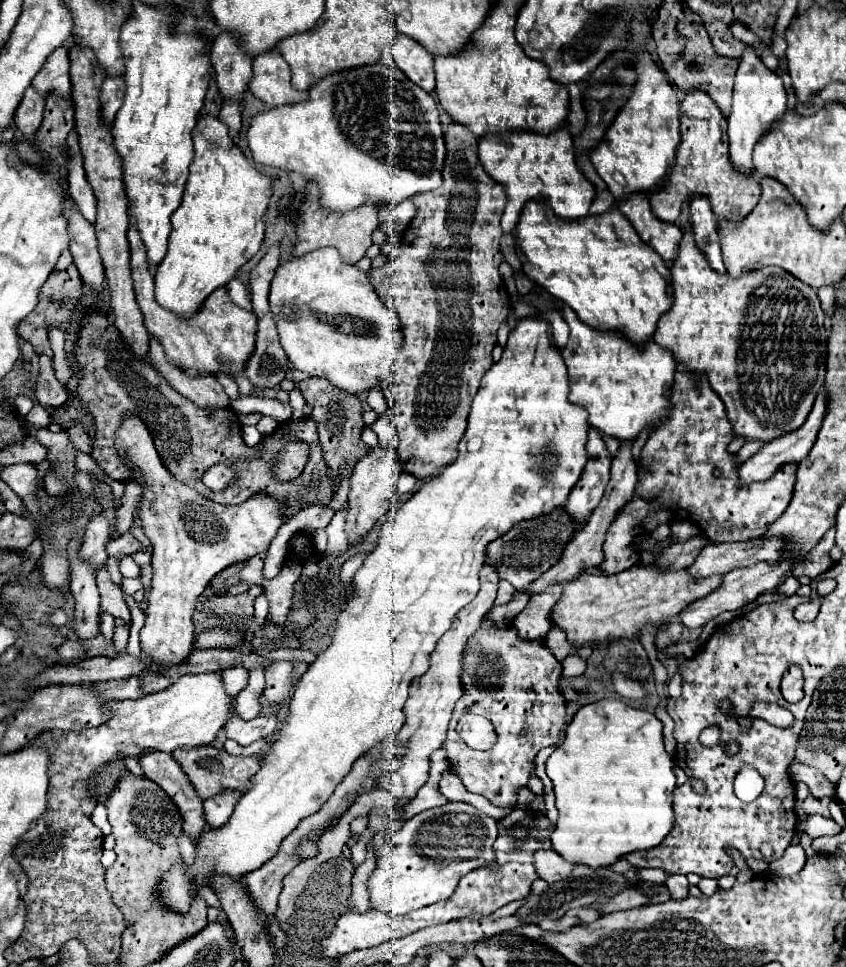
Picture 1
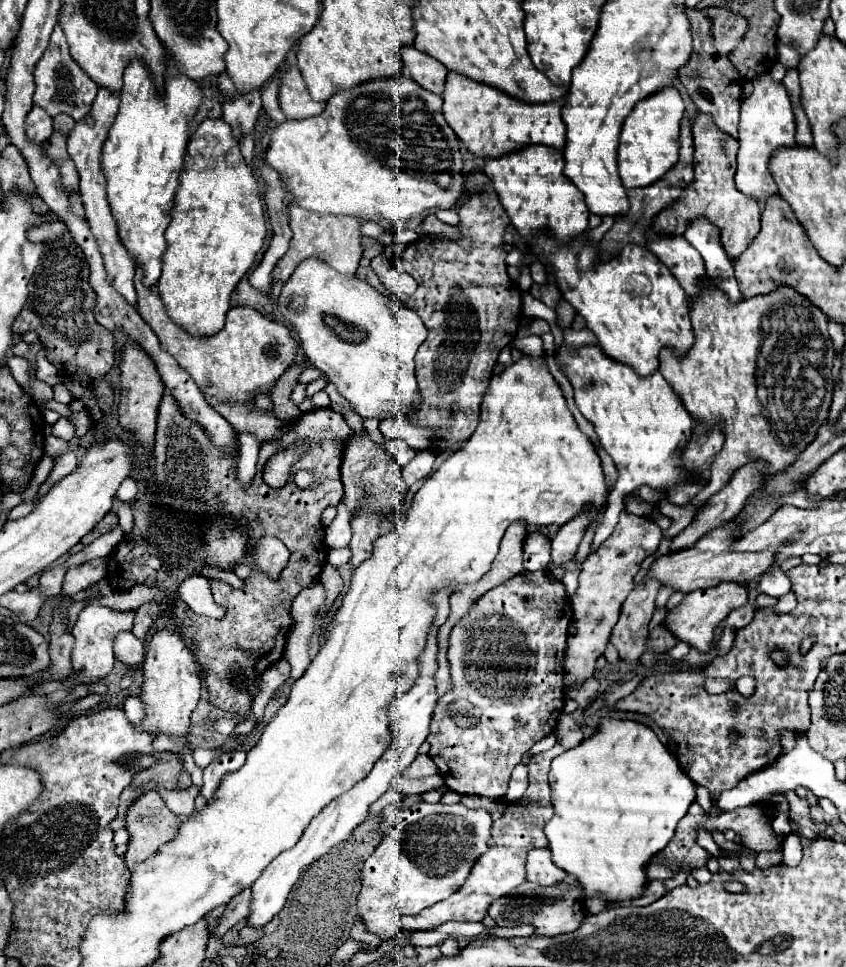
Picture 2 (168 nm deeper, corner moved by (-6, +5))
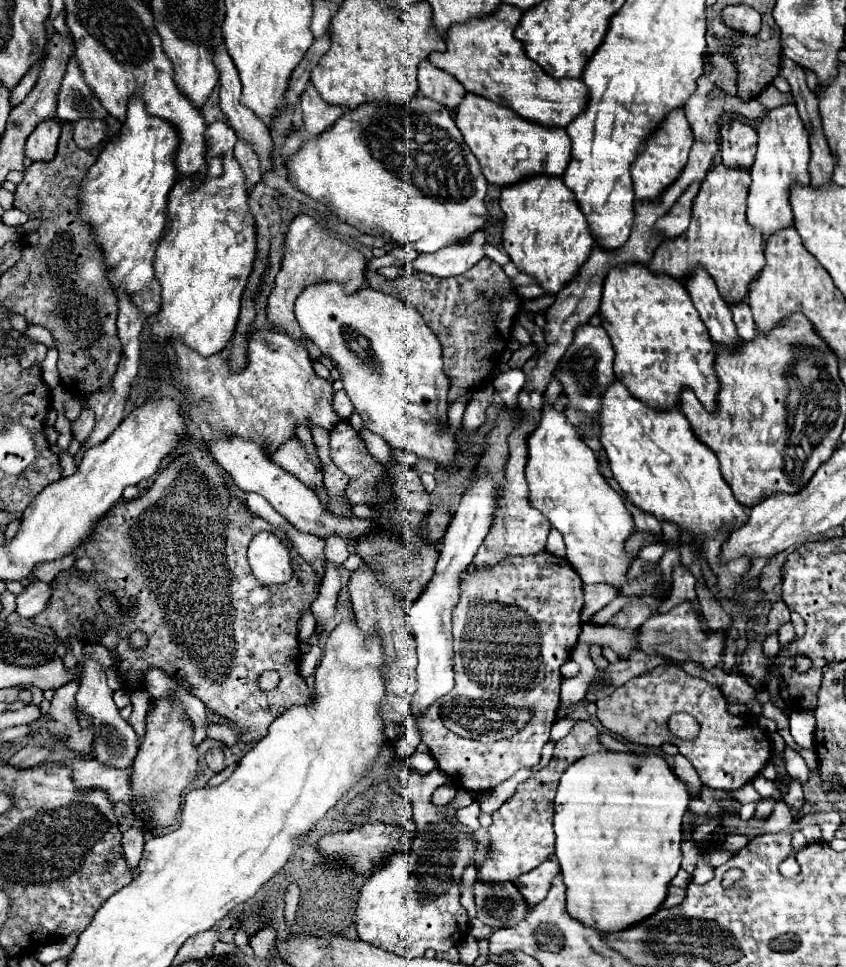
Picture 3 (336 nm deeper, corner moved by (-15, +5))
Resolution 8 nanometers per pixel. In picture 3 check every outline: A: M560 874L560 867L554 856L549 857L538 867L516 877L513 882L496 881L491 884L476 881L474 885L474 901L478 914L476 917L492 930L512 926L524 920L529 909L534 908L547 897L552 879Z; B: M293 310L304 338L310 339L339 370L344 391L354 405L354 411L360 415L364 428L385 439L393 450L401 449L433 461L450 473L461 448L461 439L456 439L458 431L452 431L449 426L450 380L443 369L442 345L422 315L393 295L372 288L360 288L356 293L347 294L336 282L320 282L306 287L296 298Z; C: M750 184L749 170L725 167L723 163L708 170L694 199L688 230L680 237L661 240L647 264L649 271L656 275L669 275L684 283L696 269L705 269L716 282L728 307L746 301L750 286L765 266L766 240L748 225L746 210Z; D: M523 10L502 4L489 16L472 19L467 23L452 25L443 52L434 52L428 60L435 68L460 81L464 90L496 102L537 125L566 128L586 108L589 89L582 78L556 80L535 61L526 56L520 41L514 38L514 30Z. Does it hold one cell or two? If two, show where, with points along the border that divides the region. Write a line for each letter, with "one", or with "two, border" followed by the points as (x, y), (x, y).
A: two, border (513, 882), (516, 890), (529, 908)
B: one
C: one
D: one

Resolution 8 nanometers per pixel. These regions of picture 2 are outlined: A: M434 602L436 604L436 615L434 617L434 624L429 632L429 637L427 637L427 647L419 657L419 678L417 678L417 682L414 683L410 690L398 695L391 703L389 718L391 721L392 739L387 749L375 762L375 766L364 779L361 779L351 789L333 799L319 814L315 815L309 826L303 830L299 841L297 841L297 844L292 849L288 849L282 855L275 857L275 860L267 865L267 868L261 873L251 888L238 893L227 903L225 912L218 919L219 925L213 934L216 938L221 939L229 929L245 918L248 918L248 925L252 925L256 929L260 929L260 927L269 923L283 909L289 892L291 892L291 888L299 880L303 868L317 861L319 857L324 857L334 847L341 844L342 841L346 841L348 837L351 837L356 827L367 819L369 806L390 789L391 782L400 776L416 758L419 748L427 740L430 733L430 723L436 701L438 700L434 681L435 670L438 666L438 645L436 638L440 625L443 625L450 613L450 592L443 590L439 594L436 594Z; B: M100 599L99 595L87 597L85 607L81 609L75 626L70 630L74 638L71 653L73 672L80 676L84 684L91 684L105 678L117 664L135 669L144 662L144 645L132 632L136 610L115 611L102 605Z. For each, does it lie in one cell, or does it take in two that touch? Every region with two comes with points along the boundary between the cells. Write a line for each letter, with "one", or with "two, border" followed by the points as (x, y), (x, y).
A: two, border (250, 888), (251, 901), (248, 917)
B: two, border (131, 632), (123, 631), (114, 639), (112, 650), (117, 663)

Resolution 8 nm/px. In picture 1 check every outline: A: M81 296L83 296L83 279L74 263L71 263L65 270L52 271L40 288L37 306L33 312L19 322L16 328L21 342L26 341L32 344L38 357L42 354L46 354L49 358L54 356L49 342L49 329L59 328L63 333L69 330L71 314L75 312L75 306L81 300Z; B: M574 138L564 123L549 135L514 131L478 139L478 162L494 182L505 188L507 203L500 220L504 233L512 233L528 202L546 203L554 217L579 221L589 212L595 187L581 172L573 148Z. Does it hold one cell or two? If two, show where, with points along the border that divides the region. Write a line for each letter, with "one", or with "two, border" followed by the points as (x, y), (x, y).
A: one
B: one

